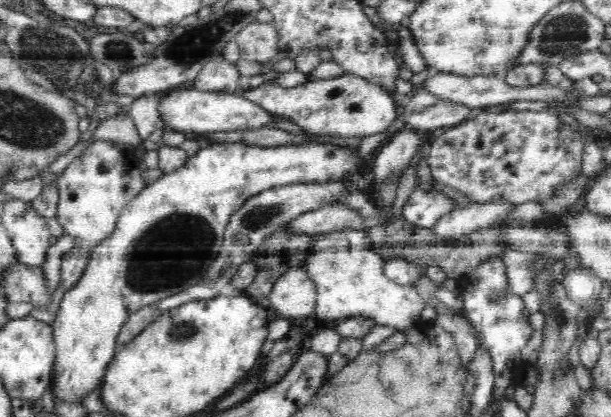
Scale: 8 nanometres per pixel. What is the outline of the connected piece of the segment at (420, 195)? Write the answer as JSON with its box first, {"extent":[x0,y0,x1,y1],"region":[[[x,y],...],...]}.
{"extent":[402,188,454,229],"region":[[[415,188],[403,206],[402,216],[412,224],[430,229],[444,214],[454,209],[454,199],[444,195],[441,190]]]}

